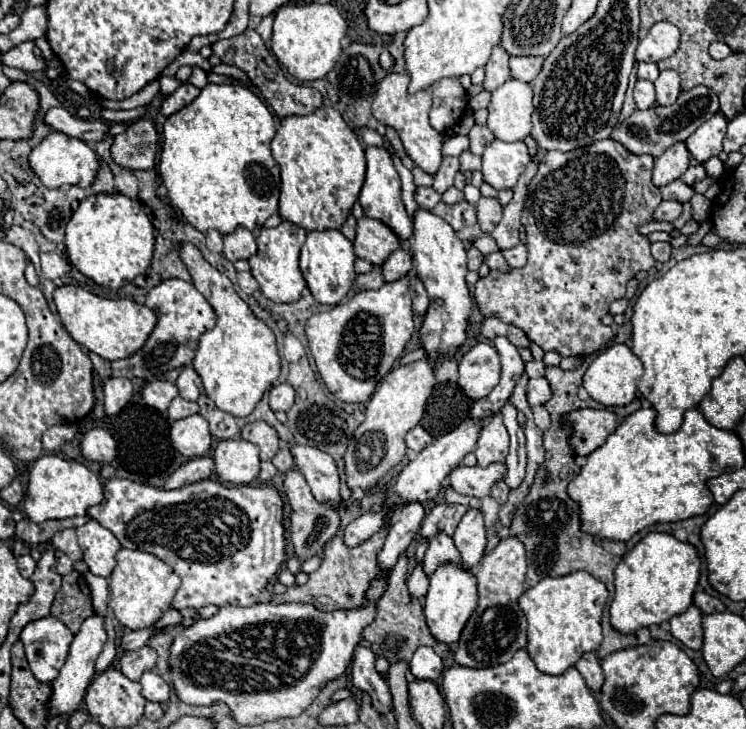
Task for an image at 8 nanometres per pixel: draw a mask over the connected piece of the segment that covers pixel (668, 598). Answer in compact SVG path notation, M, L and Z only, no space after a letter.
M649 532L615 568L615 598L611 602L611 624L619 632L637 632L643 626L661 624L683 614L699 582L701 560L693 544L677 540L673 534Z

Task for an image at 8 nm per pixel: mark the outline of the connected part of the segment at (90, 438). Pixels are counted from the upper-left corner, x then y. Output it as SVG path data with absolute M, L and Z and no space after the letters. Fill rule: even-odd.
M91 428L81 440L81 454L93 462L111 462L117 454L117 446L105 428Z

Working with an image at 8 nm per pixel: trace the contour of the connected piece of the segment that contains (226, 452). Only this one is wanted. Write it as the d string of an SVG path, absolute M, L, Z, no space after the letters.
M235 438L223 440L213 450L215 474L229 484L251 484L259 474L259 450L255 444Z

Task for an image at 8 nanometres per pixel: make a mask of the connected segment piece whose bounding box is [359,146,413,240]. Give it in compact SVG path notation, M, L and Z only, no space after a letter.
M367 146L365 158L367 158L367 174L365 174L365 184L361 188L361 194L359 194L359 202L363 206L365 216L381 220L385 226L389 226L397 234L399 240L407 240L413 234L413 220L405 212L403 200L401 200L401 180L391 162L389 152L385 148Z

